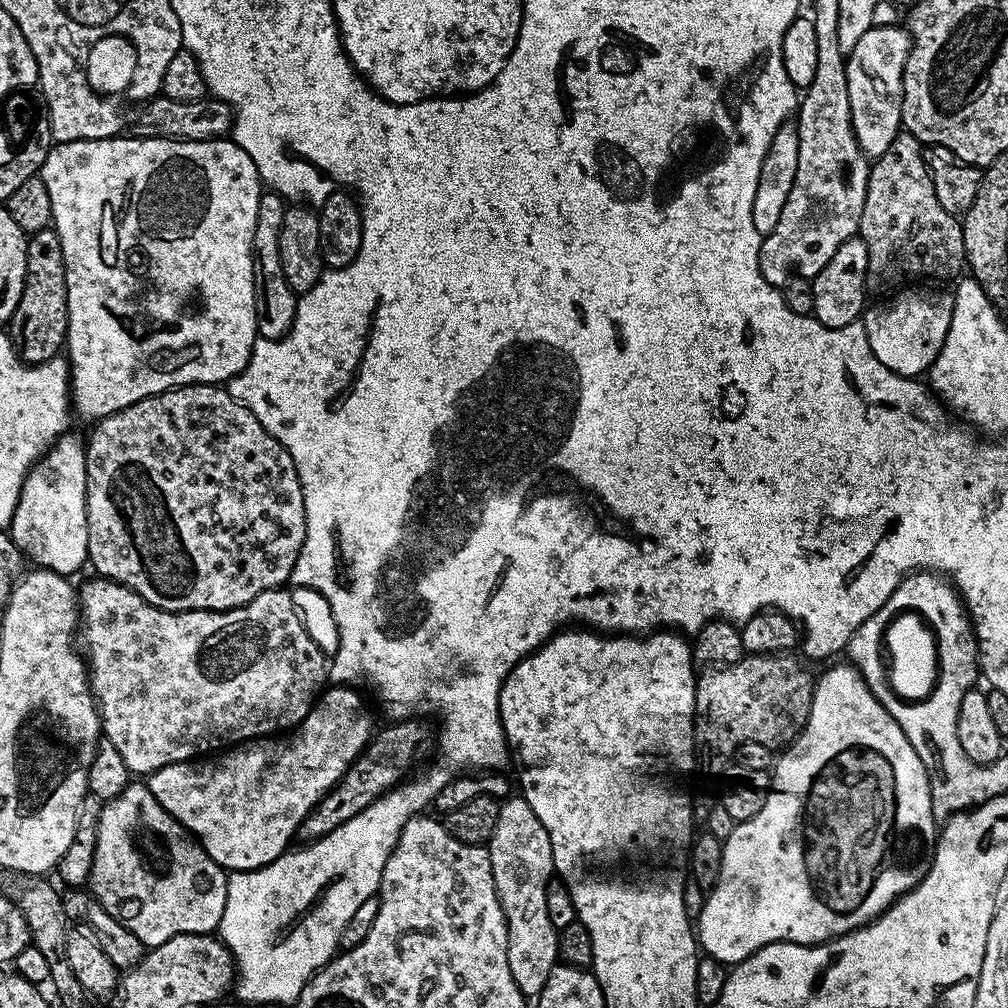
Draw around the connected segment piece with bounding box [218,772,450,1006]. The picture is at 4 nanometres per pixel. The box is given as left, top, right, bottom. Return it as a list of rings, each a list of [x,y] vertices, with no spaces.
[[[432,772],[429,776],[424,776],[421,780],[405,779],[403,782],[391,788],[385,796],[380,796],[370,806],[366,806],[366,810],[362,810],[362,814],[354,814],[354,818],[350,818],[350,822],[338,825],[333,832],[326,834],[320,840],[311,841],[301,852],[293,851],[291,854],[280,856],[274,862],[270,862],[261,868],[255,868],[252,872],[232,872],[228,876],[228,889],[226,890],[226,906],[222,910],[222,918],[220,919],[220,927],[218,929],[219,939],[223,940],[224,945],[228,947],[228,951],[232,953],[234,968],[238,975],[234,980],[234,992],[236,988],[236,996],[240,1000],[245,1000],[248,1004],[288,1004],[295,1005],[297,998],[302,994],[302,990],[308,985],[308,981],[337,955],[340,948],[340,935],[342,929],[345,928],[346,922],[350,922],[350,917],[357,912],[358,906],[362,906],[362,902],[373,899],[379,893],[380,879],[382,878],[382,870],[386,866],[386,858],[390,858],[390,854],[394,850],[394,846],[398,842],[398,838],[402,834],[402,830],[406,826],[406,822],[410,818],[421,815],[425,811],[424,808],[435,801],[438,790],[442,790],[442,786],[447,784],[450,776],[449,773]]]

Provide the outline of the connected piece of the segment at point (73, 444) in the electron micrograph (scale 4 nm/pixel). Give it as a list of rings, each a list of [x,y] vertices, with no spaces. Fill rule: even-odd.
[[[71,434],[53,443],[28,471],[10,525],[12,540],[37,569],[69,578],[88,564],[84,449],[82,440]]]

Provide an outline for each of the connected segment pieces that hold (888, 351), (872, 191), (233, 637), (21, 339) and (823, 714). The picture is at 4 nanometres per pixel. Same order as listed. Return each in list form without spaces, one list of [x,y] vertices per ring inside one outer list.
[[[908,286],[903,290],[897,291],[889,304],[884,304],[881,308],[865,311],[862,316],[862,323],[866,334],[870,338],[870,350],[874,350],[874,356],[882,366],[894,370],[903,376],[913,378],[919,377],[919,372],[927,373],[936,360],[936,355],[942,350],[946,342],[946,334],[950,330],[952,321],[952,301],[953,293],[935,292],[932,286]]]
[[[906,131],[896,133],[894,142],[890,142],[890,146],[886,146],[886,154],[875,157],[874,163],[871,165],[868,173],[868,193],[866,194],[866,202],[862,206],[862,218],[858,229],[859,239],[866,242],[866,254],[868,255],[868,269],[866,270],[866,278],[868,279],[867,291],[872,292],[888,292],[900,290],[909,282],[936,282],[932,280],[952,280],[965,271],[966,261],[964,259],[964,225],[953,213],[947,212],[942,206],[942,202],[938,202],[938,198],[934,194],[934,182],[932,181],[932,173],[928,171],[928,161],[926,159],[925,145],[920,143],[918,138],[914,138]]]
[[[103,578],[91,579],[84,585],[79,585],[78,588],[78,640],[82,645],[82,655],[86,661],[92,695],[96,697],[96,707],[100,709],[103,739],[111,742],[114,750],[122,754],[122,762],[126,762],[129,773],[151,774],[162,766],[170,766],[183,760],[194,760],[201,754],[216,754],[233,746],[247,744],[249,740],[272,738],[277,734],[287,733],[300,725],[312,709],[326,680],[326,652],[324,656],[323,650],[316,645],[315,638],[308,633],[307,626],[300,621],[300,616],[296,613],[296,604],[292,601],[288,590],[284,588],[266,590],[258,594],[258,598],[246,602],[246,606],[238,606],[225,612],[207,612],[206,610],[167,612],[146,602],[146,598],[142,598],[137,592],[118,582]]]
[[[49,226],[28,236],[26,250],[26,279],[22,298],[12,319],[6,325],[12,339],[12,349],[25,364],[41,364],[61,355],[68,339],[68,295],[66,294],[66,266],[62,258],[62,242],[55,227]]]
[[[843,663],[828,666],[833,668],[826,669],[815,681],[810,718],[796,739],[779,753],[771,769],[772,793],[766,798],[766,806],[762,806],[762,810],[754,814],[754,818],[739,821],[734,834],[723,840],[722,874],[718,874],[718,882],[707,893],[704,909],[698,917],[699,947],[707,955],[718,958],[718,962],[735,966],[767,944],[777,944],[783,940],[789,940],[792,944],[823,944],[825,940],[844,936],[855,928],[863,928],[865,924],[871,924],[876,917],[881,916],[910,889],[918,887],[930,870],[938,839],[938,822],[932,813],[932,787],[926,766],[922,766],[922,758],[918,758],[914,746],[910,746],[906,734],[902,734],[902,726],[898,726],[898,722],[894,722],[882,702],[874,698],[859,670],[852,667],[851,663]]]

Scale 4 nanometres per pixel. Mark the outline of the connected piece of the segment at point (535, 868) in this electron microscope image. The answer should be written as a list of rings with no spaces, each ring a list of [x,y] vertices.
[[[512,794],[501,803],[498,822],[494,825],[494,834],[489,838],[486,847],[490,858],[490,870],[494,874],[498,902],[502,906],[502,914],[506,922],[508,935],[506,962],[510,962],[510,974],[514,974],[514,982],[518,990],[522,990],[526,998],[535,998],[540,995],[542,986],[546,986],[546,978],[550,978],[558,963],[556,941],[558,930],[550,926],[550,913],[546,911],[546,886],[554,878],[550,834],[546,834],[546,826],[542,826],[538,814],[530,810],[530,802],[526,802],[519,794]]]

